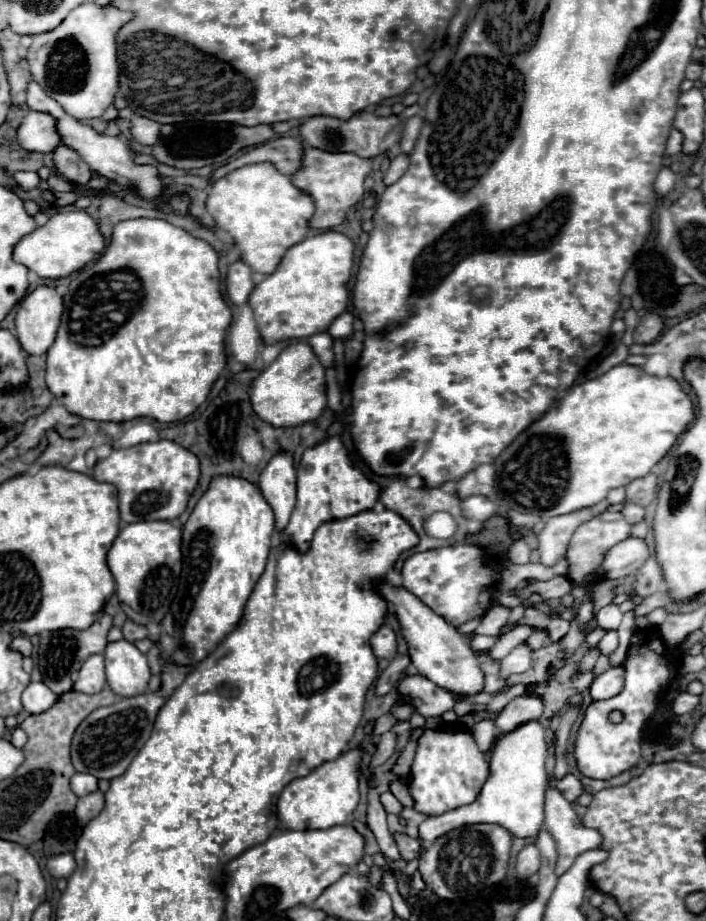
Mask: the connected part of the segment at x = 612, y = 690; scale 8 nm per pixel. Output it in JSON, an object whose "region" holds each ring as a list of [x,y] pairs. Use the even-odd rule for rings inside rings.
{"region":[[[610,668],[604,674],[596,676],[590,686],[592,700],[604,700],[604,698],[616,696],[622,690],[622,680],[624,680],[622,668]]]}

